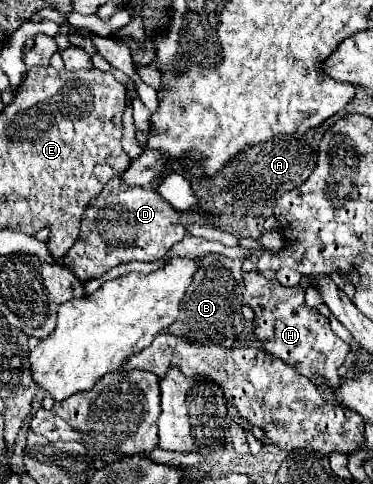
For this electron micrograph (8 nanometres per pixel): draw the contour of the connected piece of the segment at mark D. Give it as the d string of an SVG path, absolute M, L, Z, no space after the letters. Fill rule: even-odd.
M112 177L104 189L88 203L82 217L76 245L64 257L64 265L82 281L96 279L112 267L128 261L158 261L164 259L172 245L186 235L178 213L154 189L126 185L122 177Z

